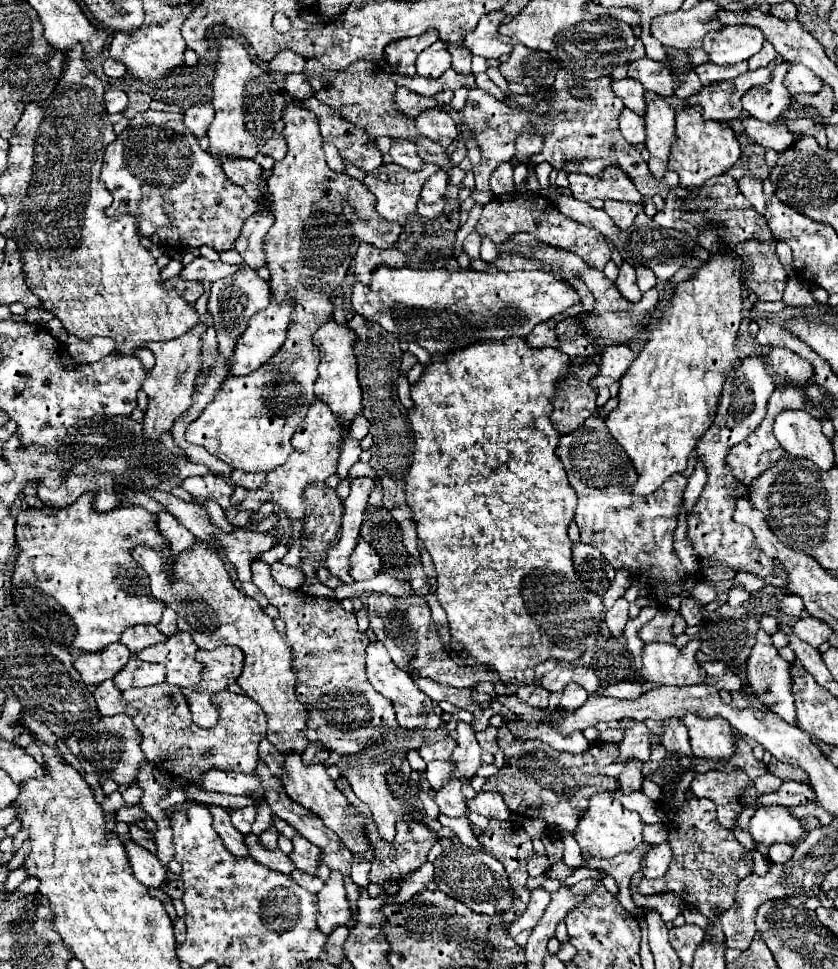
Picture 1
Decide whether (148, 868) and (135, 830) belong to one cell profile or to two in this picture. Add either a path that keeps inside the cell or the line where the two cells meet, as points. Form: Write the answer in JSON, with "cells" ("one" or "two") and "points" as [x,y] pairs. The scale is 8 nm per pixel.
{"cells":"two","points":[[129,829],[132,842],[135,842],[138,846],[143,846],[146,850],[156,855]]}

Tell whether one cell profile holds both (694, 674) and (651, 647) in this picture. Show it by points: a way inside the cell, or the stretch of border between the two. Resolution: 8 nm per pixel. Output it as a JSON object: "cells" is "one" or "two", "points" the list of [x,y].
{"cells":"one","points":[[670,670]]}

